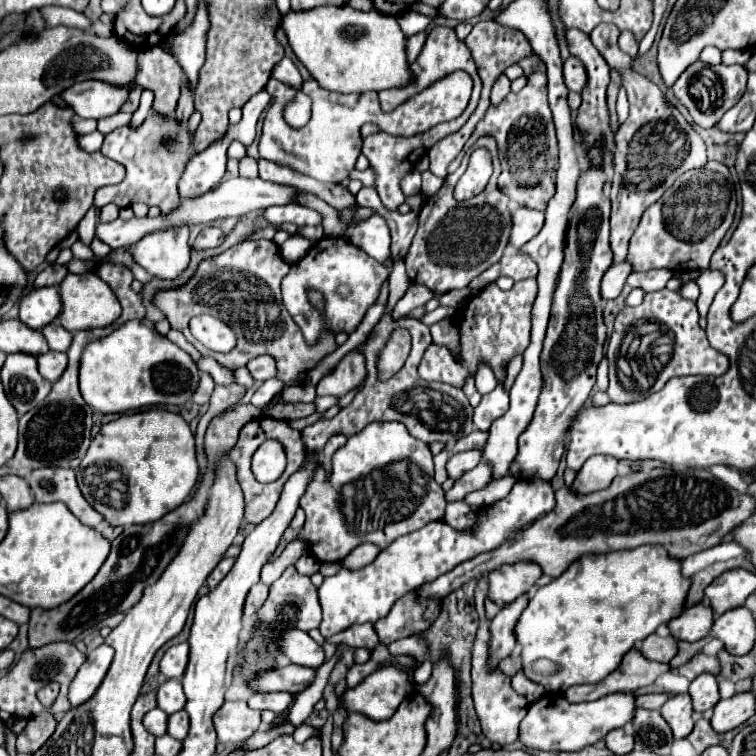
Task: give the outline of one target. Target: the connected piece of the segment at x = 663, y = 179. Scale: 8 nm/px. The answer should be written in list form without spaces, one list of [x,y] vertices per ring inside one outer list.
[[[602,23],[590,33],[592,45],[600,51],[606,63],[624,73],[624,89],[628,93],[628,103],[630,103],[630,117],[618,129],[614,139],[616,171],[614,171],[612,189],[610,189],[610,201],[612,201],[610,247],[614,253],[614,263],[620,263],[626,259],[628,241],[634,229],[638,227],[642,213],[652,203],[656,203],[682,173],[704,167],[708,157],[704,139],[692,129],[692,125],[682,117],[682,113],[674,105],[664,105],[664,95],[660,87],[630,69],[632,57],[628,57],[618,47],[619,35],[618,27],[610,23]]]

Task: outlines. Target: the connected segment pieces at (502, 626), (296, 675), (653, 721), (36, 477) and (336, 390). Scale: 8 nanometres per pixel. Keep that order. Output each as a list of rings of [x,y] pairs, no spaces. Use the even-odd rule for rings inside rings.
[[[524,593],[524,597],[518,597],[516,601],[504,605],[500,609],[500,613],[490,621],[490,665],[498,665],[504,657],[508,657],[512,653],[512,649],[516,647],[516,637],[514,637],[514,627],[516,621],[522,615],[522,609],[528,605],[528,593]]]
[[[286,665],[286,667],[272,667],[266,671],[260,671],[250,681],[252,691],[286,691],[286,693],[300,693],[304,691],[316,671],[300,665]]]
[[[636,709],[636,715],[632,719],[634,727],[634,739],[640,745],[646,745],[656,755],[670,755],[672,747],[672,731],[660,711],[650,709]]]
[[[62,467],[34,469],[28,475],[28,485],[38,503],[62,501],[88,527],[98,527],[104,521],[104,517],[100,517],[100,513],[96,513],[82,497],[76,483],[76,473],[72,469]]]
[[[350,351],[344,355],[344,359],[340,361],[340,365],[330,377],[320,379],[320,383],[316,385],[316,391],[318,395],[334,395],[340,399],[348,391],[358,389],[364,381],[364,375],[366,375],[366,365],[364,365],[362,353]]]

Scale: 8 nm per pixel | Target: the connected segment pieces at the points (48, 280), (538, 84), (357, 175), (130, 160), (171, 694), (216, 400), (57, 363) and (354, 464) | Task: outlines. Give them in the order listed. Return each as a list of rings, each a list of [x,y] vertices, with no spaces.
[[[48,265],[46,269],[42,269],[34,281],[36,287],[46,287],[46,285],[58,285],[64,277],[66,277],[68,269],[66,265]]]
[[[536,71],[528,75],[528,83],[520,93],[508,93],[500,105],[490,105],[482,121],[478,121],[472,137],[466,142],[463,152],[448,167],[448,173],[454,173],[460,167],[464,151],[472,147],[478,137],[494,135],[500,149],[500,159],[504,163],[504,173],[498,179],[502,193],[510,197],[514,205],[544,211],[554,193],[556,183],[556,161],[558,161],[558,143],[552,113],[546,99],[546,73]]]
[[[366,169],[366,171],[352,171],[350,173],[350,179],[358,179],[364,187],[374,187],[374,171],[372,169]]]
[[[150,113],[150,117],[138,127],[120,127],[114,129],[104,137],[100,153],[108,159],[114,159],[126,167],[126,177],[118,185],[100,187],[94,197],[94,205],[100,209],[102,205],[116,203],[118,207],[128,207],[132,203],[146,203],[146,205],[158,205],[162,213],[168,213],[180,205],[178,195],[178,181],[184,173],[184,167],[190,157],[190,133],[186,125],[176,123],[174,119],[160,117],[156,113]]]
[[[168,679],[166,683],[162,683],[158,687],[156,701],[158,701],[158,707],[168,715],[176,713],[176,711],[182,711],[184,705],[186,705],[186,697],[184,697],[180,681],[178,679]]]
[[[232,383],[232,385],[216,385],[216,387],[214,387],[214,393],[212,393],[212,397],[210,397],[210,407],[208,407],[208,411],[206,411],[208,421],[210,421],[214,415],[226,411],[230,405],[240,403],[242,397],[244,397],[244,387],[242,387],[242,385],[236,385],[236,383]]]
[[[48,351],[48,353],[44,353],[44,355],[36,357],[36,359],[38,359],[40,375],[44,379],[48,379],[48,381],[56,381],[64,373],[66,363],[68,363],[66,353],[56,353],[56,351]]]
[[[372,423],[360,433],[348,437],[346,445],[332,455],[332,475],[318,467],[306,493],[300,497],[300,507],[306,513],[306,523],[294,539],[306,543],[308,551],[318,561],[342,561],[352,549],[362,543],[376,543],[382,549],[396,537],[422,529],[426,523],[444,517],[444,491],[434,481],[432,453],[426,443],[416,441],[402,423]]]

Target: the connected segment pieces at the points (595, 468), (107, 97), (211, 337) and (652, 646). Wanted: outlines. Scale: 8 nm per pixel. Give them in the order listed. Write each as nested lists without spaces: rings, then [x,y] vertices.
[[[604,455],[590,457],[584,463],[584,467],[578,471],[572,491],[574,493],[592,493],[592,491],[606,489],[616,475],[618,475],[618,459],[604,457]]]
[[[82,81],[60,93],[60,99],[74,109],[76,115],[102,119],[118,113],[128,97],[128,87],[106,85],[102,81]]]
[[[196,315],[190,321],[190,333],[208,349],[216,351],[230,351],[236,345],[236,337],[224,321],[208,317],[208,315]]]
[[[650,635],[642,641],[640,645],[640,653],[646,659],[652,661],[660,661],[660,663],[670,663],[670,659],[678,653],[678,641],[672,635],[660,637],[660,635]]]

